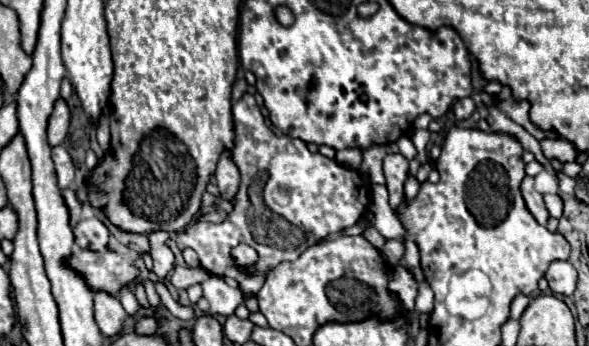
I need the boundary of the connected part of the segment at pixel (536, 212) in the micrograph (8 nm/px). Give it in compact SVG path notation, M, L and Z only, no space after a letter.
M525 176L523 184L521 184L521 192L523 192L523 196L525 196L525 204L527 204L529 212L535 216L535 220L537 220L539 224L545 226L547 220L549 220L549 212L547 212L547 208L545 208L543 196L533 188L533 178L531 178L531 176Z

